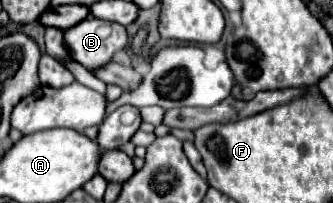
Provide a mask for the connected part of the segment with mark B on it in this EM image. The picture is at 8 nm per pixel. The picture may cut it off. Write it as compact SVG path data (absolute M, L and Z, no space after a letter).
M86 17L72 29L64 31L64 47L68 47L70 57L86 69L102 67L124 45L126 27L96 17Z

